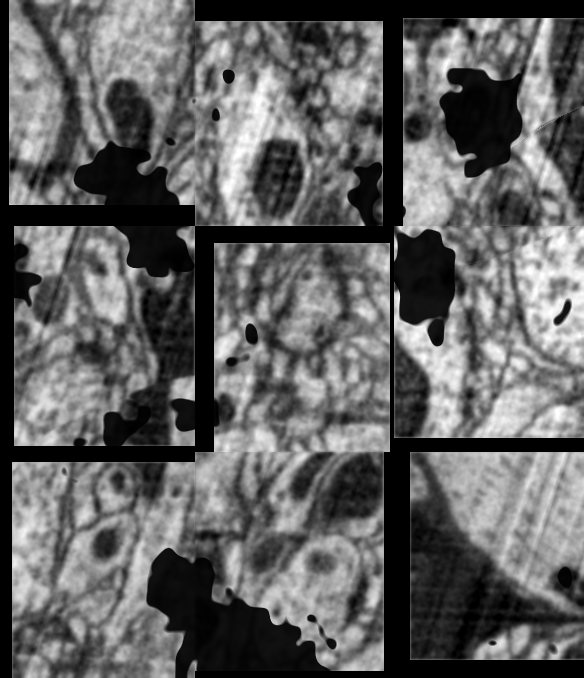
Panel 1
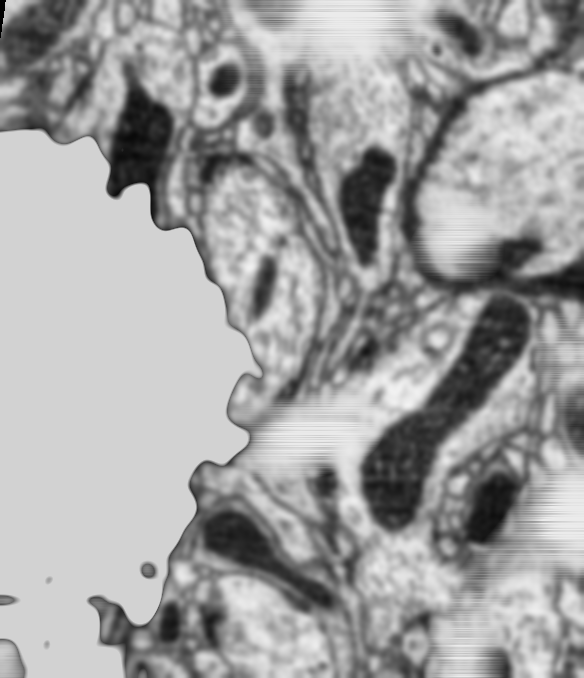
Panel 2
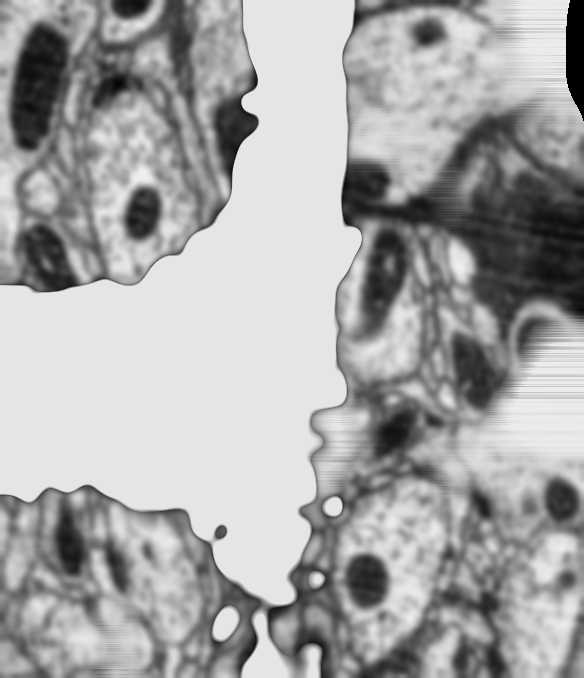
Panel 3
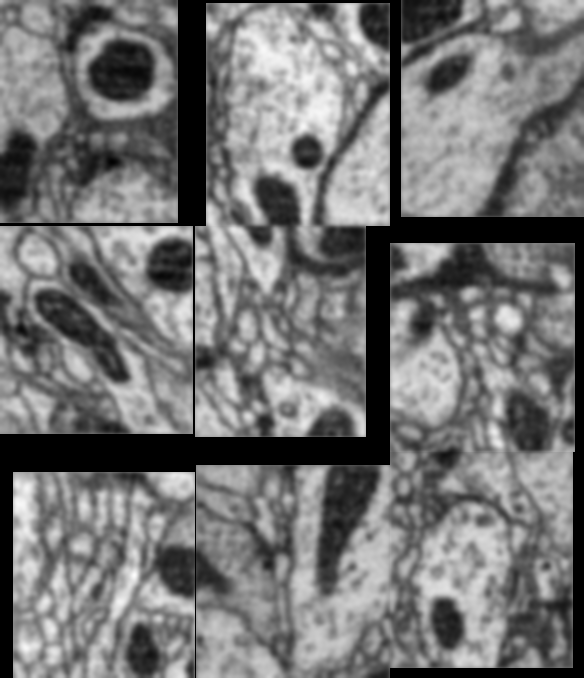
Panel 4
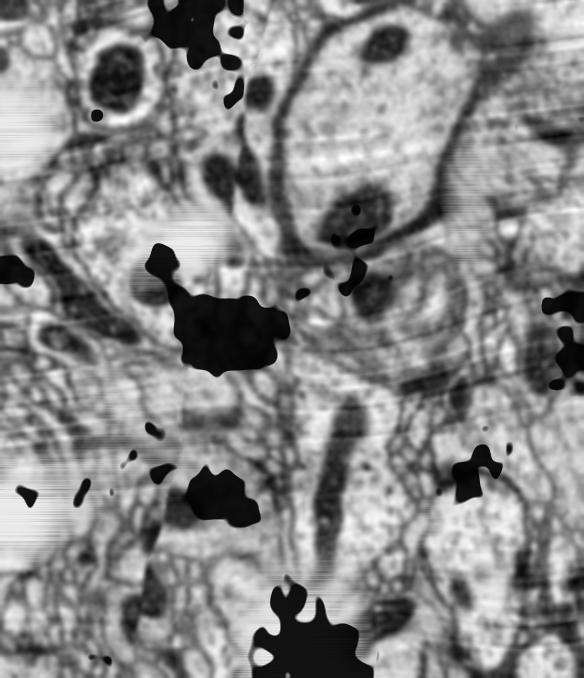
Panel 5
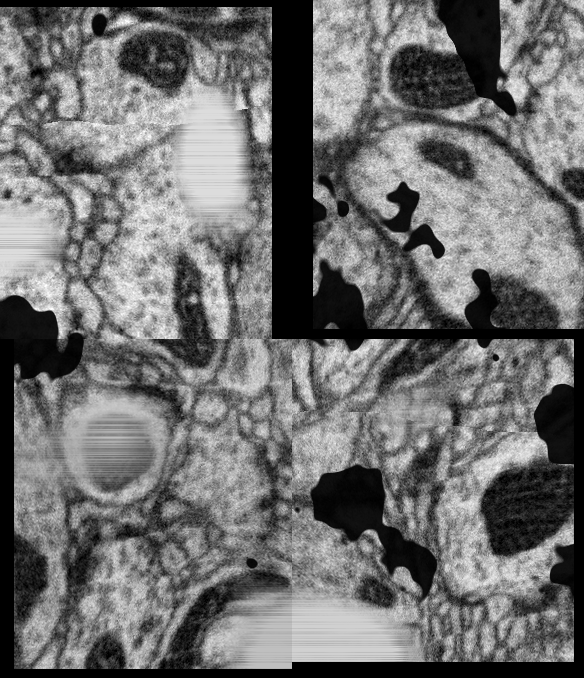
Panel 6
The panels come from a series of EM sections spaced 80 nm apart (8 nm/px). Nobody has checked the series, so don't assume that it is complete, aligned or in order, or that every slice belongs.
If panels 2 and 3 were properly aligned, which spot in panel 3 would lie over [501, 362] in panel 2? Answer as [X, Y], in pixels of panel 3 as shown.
[389, 297]

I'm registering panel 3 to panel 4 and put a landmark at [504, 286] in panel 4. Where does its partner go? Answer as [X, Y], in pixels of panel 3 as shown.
[457, 231]

